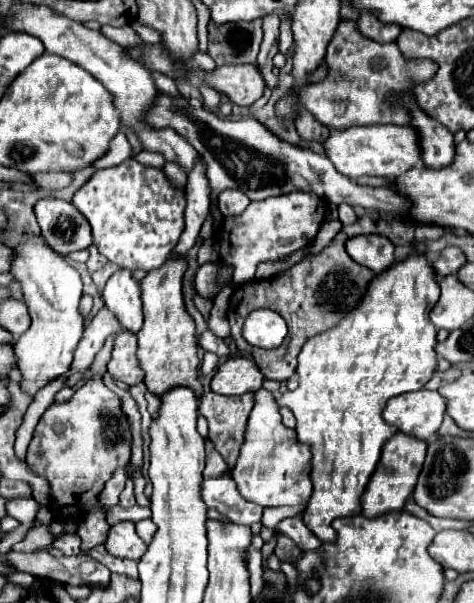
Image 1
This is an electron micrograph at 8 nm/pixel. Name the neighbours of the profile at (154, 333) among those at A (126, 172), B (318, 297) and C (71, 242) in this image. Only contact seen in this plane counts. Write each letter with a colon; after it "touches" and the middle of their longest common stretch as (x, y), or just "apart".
A: touches (160, 265)
B: apart
C: apart

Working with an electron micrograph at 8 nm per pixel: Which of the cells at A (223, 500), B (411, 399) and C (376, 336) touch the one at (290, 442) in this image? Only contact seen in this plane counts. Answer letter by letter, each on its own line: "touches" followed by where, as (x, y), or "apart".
A: touches (241, 494)
B: apart
C: touches (309, 463)

